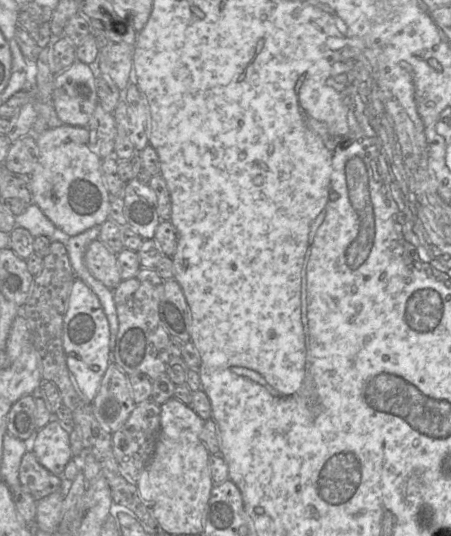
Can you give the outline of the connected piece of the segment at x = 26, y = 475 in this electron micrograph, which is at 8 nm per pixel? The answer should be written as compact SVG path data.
M33 451L23 455L19 481L23 490L30 493L37 502L62 488L61 478L44 468Z

